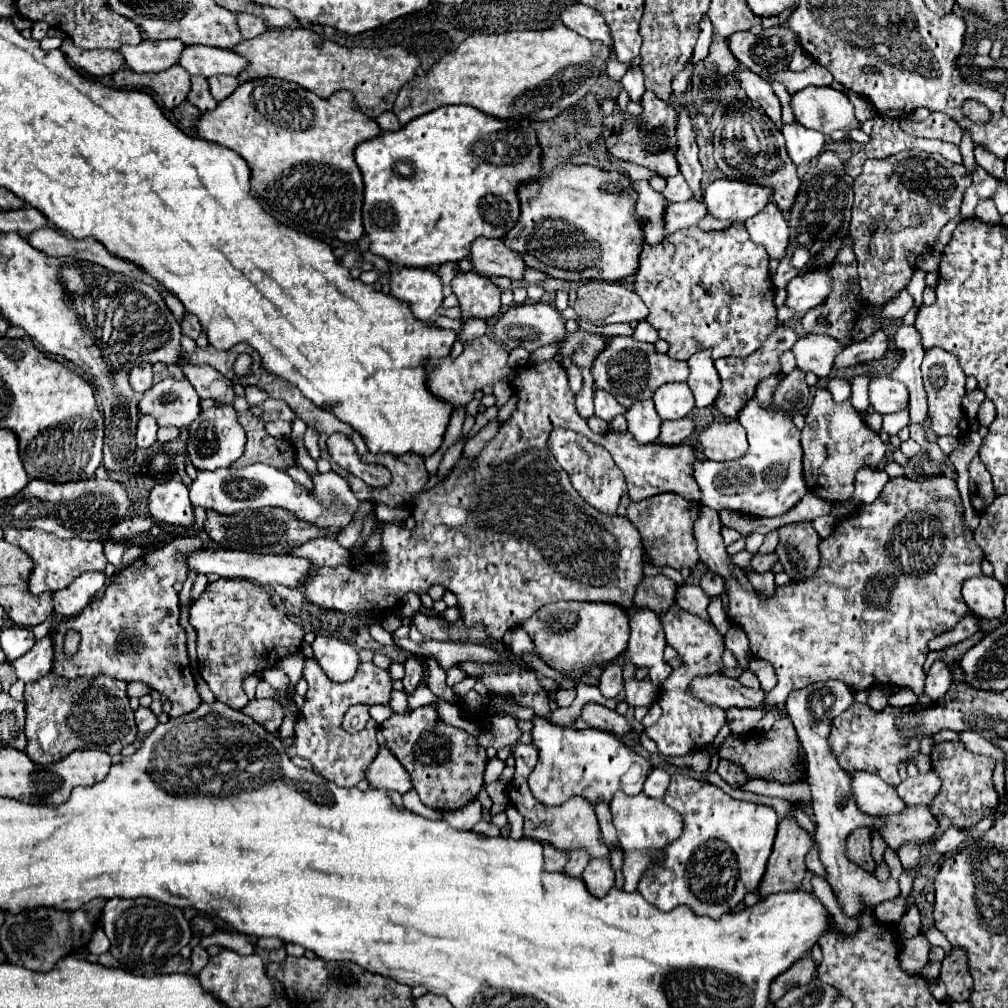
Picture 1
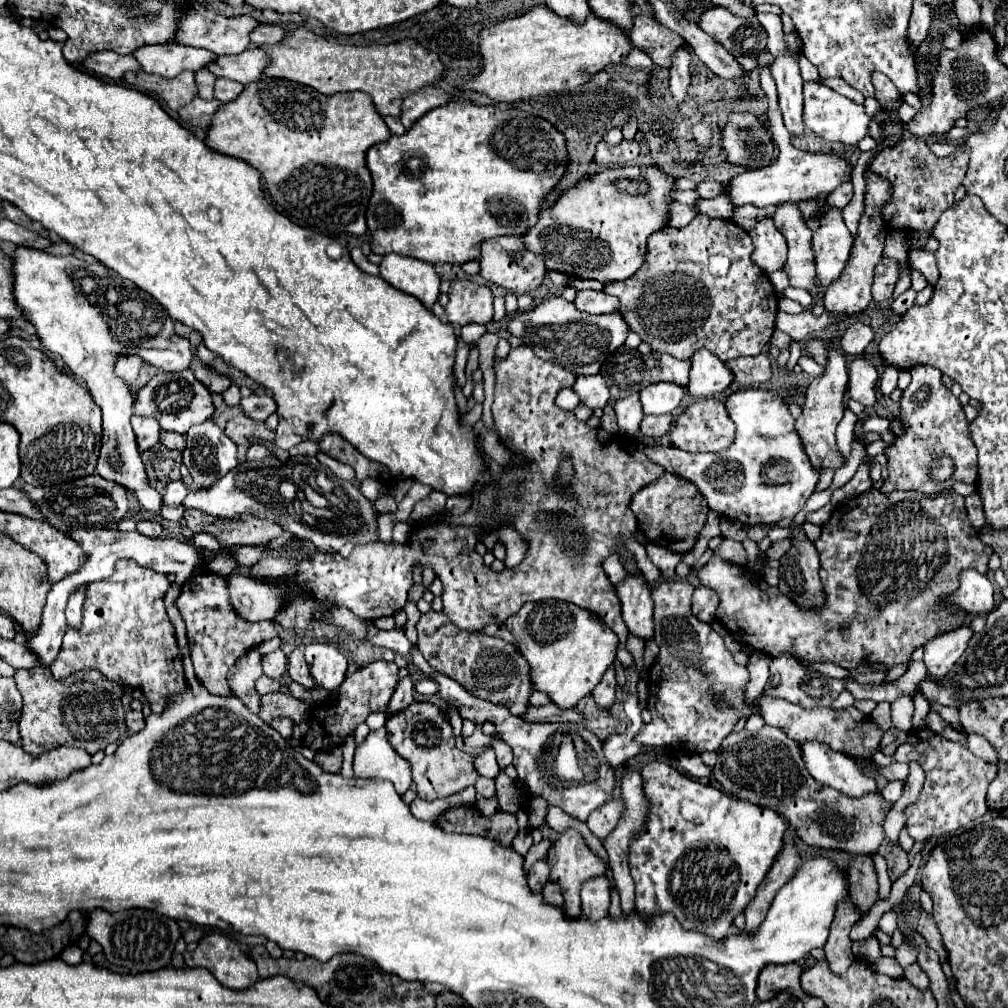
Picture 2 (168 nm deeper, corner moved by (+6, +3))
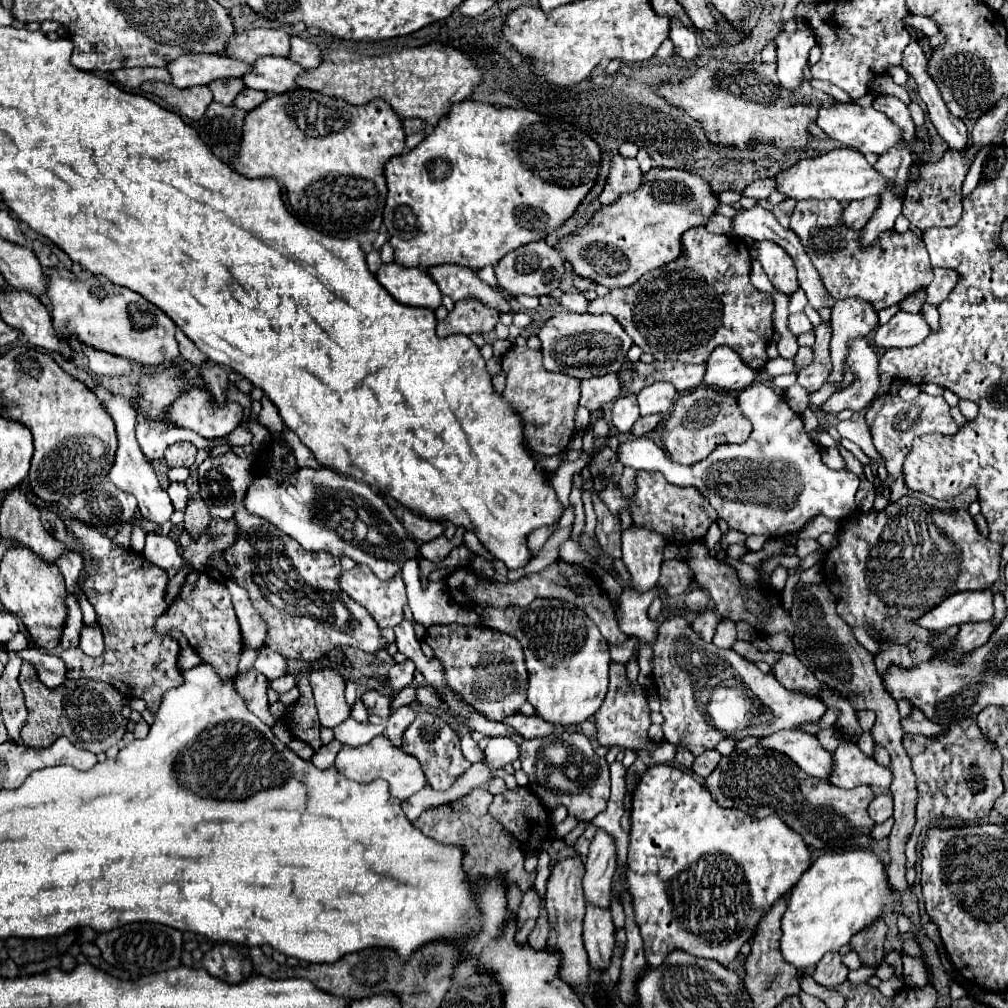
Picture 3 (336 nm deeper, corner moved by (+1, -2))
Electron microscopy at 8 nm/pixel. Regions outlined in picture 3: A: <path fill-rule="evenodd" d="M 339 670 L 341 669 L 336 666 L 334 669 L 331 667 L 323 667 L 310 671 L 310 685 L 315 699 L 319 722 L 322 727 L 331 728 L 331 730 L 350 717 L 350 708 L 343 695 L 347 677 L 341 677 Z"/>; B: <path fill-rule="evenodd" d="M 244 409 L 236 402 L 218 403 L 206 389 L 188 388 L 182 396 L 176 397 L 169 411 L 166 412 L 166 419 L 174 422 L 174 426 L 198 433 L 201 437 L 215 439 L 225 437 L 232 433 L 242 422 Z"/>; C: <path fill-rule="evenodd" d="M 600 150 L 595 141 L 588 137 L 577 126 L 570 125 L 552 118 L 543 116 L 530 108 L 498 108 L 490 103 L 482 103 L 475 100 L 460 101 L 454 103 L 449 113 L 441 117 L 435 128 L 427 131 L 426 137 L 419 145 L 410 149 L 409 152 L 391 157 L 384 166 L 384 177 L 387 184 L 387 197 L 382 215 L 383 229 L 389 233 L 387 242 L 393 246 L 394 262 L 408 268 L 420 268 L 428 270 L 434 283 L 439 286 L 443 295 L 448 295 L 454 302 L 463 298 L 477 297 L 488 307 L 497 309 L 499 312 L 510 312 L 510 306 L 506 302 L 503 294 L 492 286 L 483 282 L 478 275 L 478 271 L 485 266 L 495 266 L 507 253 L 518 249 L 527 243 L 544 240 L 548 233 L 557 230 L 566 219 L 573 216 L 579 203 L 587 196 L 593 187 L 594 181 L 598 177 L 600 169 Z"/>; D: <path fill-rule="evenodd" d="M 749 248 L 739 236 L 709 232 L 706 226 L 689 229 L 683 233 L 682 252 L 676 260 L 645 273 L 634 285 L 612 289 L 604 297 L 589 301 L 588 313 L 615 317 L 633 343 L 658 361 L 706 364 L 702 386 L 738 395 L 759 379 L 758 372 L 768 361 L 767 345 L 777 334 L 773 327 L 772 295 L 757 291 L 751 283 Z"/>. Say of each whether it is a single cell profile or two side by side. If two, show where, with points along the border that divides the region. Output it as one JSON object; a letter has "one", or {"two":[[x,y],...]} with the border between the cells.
{"A":"one","B":"one","C":{"two":[[428,270],[438,264],[459,264],[476,272]]},"D":{"two":[[706,363],[707,357],[717,346],[726,345],[757,372]]}}

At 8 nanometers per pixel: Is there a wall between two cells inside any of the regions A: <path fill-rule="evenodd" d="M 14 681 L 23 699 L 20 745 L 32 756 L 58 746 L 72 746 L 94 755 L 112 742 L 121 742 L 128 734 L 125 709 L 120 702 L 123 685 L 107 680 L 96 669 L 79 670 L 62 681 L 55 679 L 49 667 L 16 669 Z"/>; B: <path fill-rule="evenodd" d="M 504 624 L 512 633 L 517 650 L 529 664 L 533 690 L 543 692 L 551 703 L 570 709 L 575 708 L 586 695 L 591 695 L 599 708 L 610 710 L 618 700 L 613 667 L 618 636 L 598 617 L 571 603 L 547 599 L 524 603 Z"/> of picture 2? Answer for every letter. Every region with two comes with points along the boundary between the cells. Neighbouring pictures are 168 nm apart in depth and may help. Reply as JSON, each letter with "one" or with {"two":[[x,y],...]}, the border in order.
{"A":"one","B":{"two":[[612,666],[603,673],[591,694]]}}

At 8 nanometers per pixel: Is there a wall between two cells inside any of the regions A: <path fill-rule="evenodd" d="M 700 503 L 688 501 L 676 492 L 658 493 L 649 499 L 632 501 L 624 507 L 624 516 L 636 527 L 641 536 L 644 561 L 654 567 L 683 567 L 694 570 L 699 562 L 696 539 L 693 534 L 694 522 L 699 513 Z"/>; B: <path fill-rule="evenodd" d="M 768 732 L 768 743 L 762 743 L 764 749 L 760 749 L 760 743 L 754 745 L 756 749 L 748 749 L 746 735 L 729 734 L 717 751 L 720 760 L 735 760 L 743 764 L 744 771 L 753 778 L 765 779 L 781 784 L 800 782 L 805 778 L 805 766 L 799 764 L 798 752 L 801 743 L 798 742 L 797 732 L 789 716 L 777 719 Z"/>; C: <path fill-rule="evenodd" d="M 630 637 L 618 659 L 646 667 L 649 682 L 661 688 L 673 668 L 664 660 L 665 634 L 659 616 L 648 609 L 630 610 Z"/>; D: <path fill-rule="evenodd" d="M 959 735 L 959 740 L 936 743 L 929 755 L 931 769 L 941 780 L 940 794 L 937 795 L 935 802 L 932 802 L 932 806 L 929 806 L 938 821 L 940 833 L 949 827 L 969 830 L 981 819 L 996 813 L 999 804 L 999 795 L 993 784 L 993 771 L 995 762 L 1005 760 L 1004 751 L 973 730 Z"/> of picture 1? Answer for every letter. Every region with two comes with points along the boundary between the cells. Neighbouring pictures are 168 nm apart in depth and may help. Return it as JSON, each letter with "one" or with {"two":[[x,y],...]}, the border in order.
{"A":"one","B":"one","C":"one","D":{"two":[[959,739],[973,752],[983,754],[994,762]]}}

